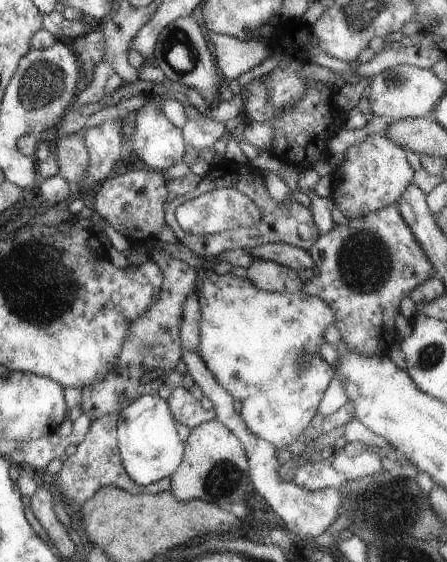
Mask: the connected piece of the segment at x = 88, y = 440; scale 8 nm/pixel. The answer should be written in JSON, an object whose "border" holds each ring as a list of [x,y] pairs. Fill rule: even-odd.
{"border":[[[117,413],[101,416],[98,420],[92,421],[85,433],[84,438],[76,445],[76,450],[62,461],[60,470],[56,473],[53,483],[55,492],[61,494],[61,499],[66,504],[75,504],[79,509],[85,500],[88,500],[102,486],[116,486],[130,494],[156,494],[160,490],[168,488],[168,480],[158,480],[152,486],[138,486],[134,484],[124,472],[121,465],[121,458],[116,446],[115,426]]]}

